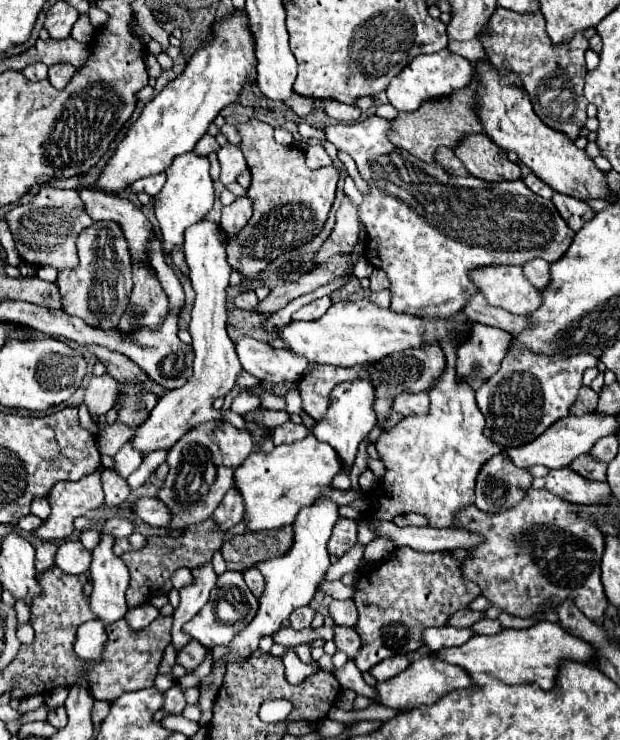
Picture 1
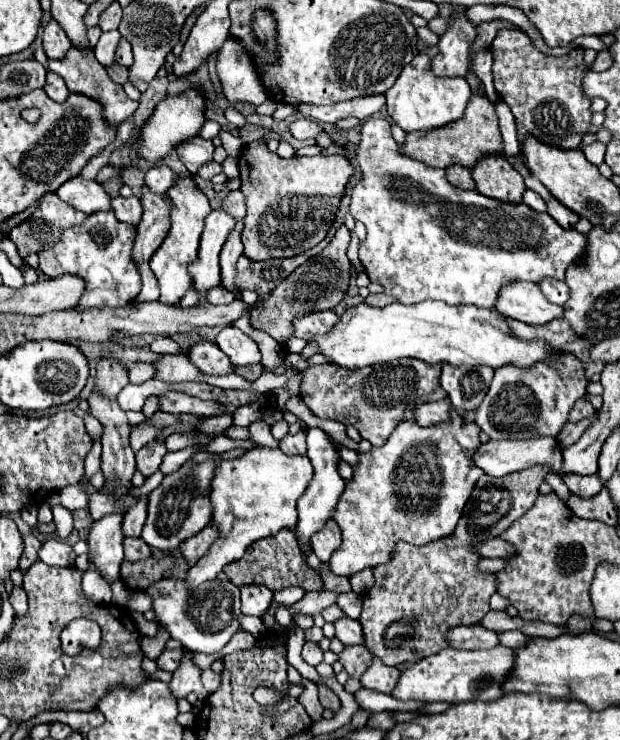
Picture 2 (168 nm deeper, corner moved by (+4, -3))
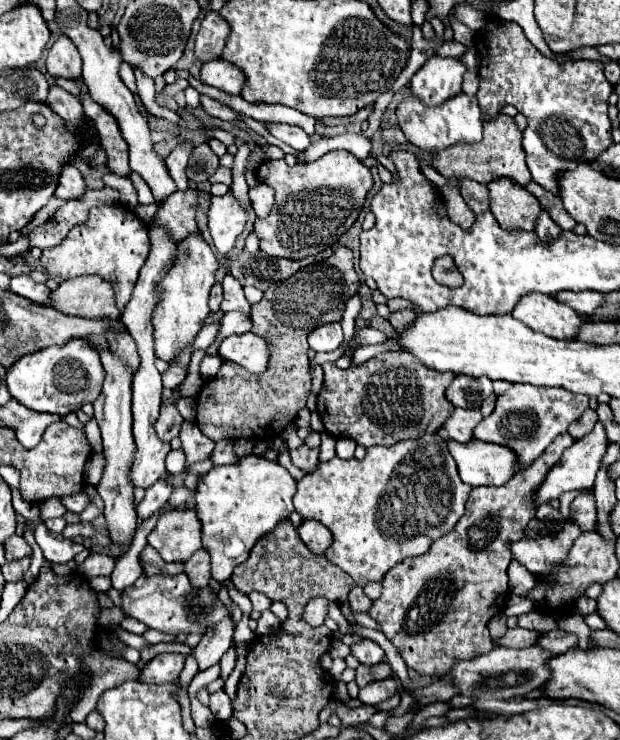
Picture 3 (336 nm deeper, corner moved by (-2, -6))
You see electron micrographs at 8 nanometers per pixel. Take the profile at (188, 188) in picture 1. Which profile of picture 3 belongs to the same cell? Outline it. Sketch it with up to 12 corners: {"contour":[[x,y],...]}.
{"contour":[[200,234],[178,244],[152,318],[172,362],[202,330],[220,264]]}

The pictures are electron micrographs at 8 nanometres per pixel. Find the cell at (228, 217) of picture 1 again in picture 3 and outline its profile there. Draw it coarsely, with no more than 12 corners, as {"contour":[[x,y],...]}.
{"contour":[[230,274],[222,280],[222,312],[250,312],[242,284]]}

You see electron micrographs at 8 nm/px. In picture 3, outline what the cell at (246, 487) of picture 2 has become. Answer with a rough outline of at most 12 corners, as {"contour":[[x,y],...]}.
{"contour":[[254,454],[198,478],[212,578],[290,516],[296,480]]}

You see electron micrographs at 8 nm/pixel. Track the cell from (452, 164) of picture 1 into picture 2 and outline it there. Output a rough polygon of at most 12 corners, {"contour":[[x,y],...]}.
{"contour":[[450,165],[446,177],[458,189],[474,189],[470,169]]}

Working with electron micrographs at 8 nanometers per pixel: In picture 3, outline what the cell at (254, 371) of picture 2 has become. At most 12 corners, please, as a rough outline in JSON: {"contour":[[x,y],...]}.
{"contour":[[350,248],[252,306],[270,368],[224,361],[196,396],[210,440],[276,440],[306,408],[306,336],[360,288]]}

